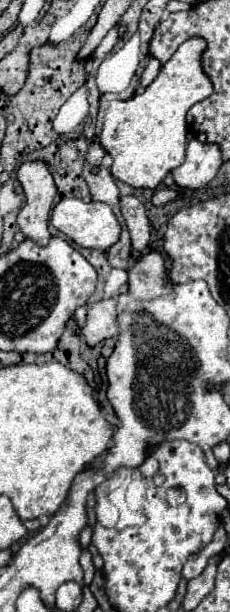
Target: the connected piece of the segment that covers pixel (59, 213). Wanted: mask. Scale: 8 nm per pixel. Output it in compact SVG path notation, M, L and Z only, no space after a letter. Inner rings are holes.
M63 198L51 212L51 224L67 234L75 244L83 246L83 248L97 248L101 252L105 252L107 248L111 248L121 233L121 226L113 214L113 210L103 204L103 202L85 202L79 198Z

